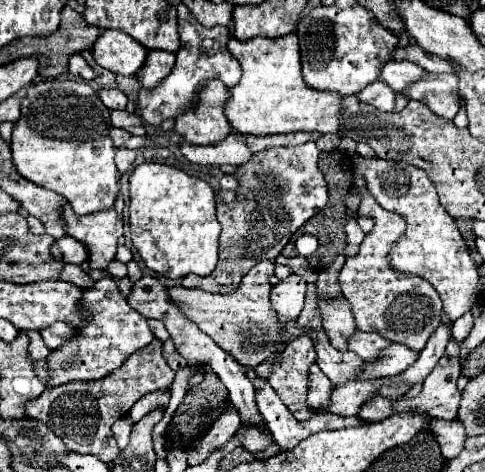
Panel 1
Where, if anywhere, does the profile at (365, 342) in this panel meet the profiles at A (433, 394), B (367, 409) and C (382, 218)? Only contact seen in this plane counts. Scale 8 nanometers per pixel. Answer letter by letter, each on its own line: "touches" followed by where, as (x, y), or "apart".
A: apart
B: apart
C: touches (375, 331)

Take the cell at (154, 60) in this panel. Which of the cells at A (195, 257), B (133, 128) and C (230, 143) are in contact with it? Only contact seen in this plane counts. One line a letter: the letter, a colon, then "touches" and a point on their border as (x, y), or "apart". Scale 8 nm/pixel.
A: apart
B: apart
C: apart

